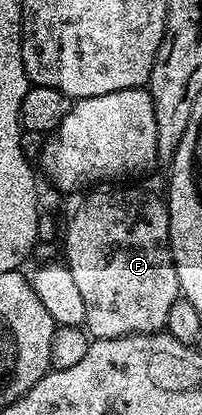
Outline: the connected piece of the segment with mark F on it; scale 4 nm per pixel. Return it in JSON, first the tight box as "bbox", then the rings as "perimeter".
{"bbox":[65,186,181,340],"perimeter":[[[103,186],[88,191],[67,224],[65,263],[85,302],[83,324],[96,340],[135,336],[138,332],[164,331],[173,302],[181,298],[177,265],[171,253],[171,227],[166,199],[160,193],[158,196],[143,188],[123,187],[127,186]]]}

